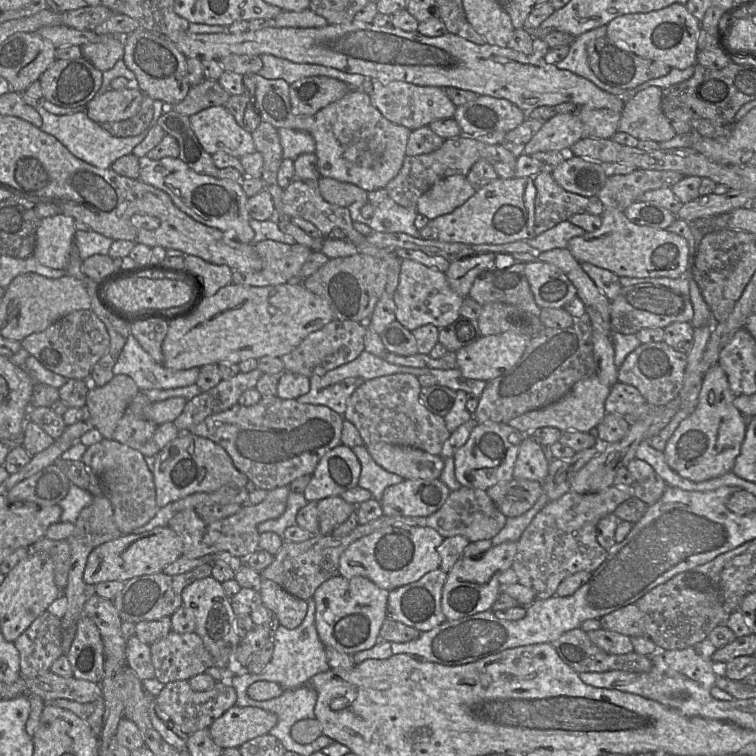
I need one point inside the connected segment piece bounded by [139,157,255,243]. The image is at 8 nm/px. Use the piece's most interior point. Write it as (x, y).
(220, 203)

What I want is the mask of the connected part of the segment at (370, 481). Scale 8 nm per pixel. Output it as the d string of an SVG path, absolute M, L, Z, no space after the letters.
M365 445L351 448L361 464L358 486L371 492L372 498L381 501L384 490L404 479L379 466L369 454Z

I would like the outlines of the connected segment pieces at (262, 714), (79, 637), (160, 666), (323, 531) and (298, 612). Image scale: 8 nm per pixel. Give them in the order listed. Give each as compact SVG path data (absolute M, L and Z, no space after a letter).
M235 705L212 723L209 732L222 749L239 748L253 738L268 734L276 724L277 716L272 712Z
M82 615L77 620L75 637L66 657L74 677L100 684L104 677L104 645L98 627L90 618Z
M171 631L150 645L155 679L163 684L189 680L215 667L214 659L201 637L194 631L180 634Z
M331 496L308 501L296 515L296 525L312 536L329 535L342 524L356 506L346 502L341 496Z
M262 578L260 595L262 604L276 614L283 627L295 629L304 620L307 601L289 594L274 581Z

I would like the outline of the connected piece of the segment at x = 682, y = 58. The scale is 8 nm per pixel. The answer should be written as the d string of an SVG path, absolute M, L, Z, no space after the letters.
M673 3L665 8L647 13L630 13L618 16L606 25L606 37L626 45L636 55L664 63L680 70L696 64L697 37L700 21L692 16L686 6Z

